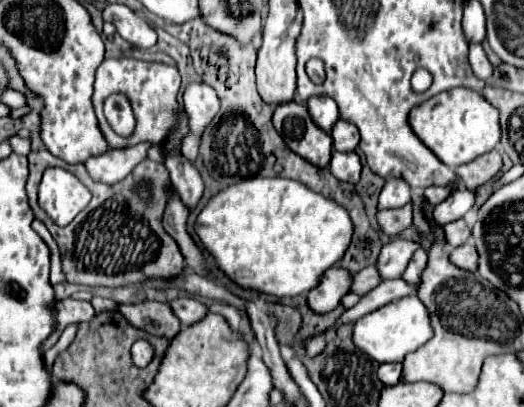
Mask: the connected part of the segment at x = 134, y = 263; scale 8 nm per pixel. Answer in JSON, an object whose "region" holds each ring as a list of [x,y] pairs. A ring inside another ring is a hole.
{"region":[[[41,148],[37,152],[29,152],[29,180],[27,180],[27,196],[29,196],[29,204],[35,212],[35,218],[41,218],[45,222],[45,226],[49,228],[51,236],[55,238],[55,242],[59,244],[59,250],[61,250],[61,264],[63,264],[63,274],[65,274],[65,280],[71,282],[71,284],[83,284],[83,286],[111,286],[111,288],[117,288],[117,276],[121,272],[125,272],[125,276],[129,276],[127,272],[133,272],[135,276],[141,274],[141,280],[139,278],[133,278],[131,274],[131,282],[139,284],[139,282],[149,282],[149,280],[173,280],[177,276],[181,276],[181,272],[185,270],[185,262],[183,262],[183,254],[179,254],[179,246],[175,246],[175,240],[165,232],[163,224],[161,224],[161,218],[163,218],[163,210],[165,210],[165,202],[167,202],[167,186],[169,186],[169,172],[165,170],[163,164],[157,164],[153,160],[143,160],[123,182],[117,182],[117,184],[99,184],[95,180],[91,180],[91,176],[87,174],[85,170],[85,164],[67,164],[59,158],[55,158],[49,150]],[[47,166],[61,166],[61,168],[67,168],[71,170],[87,188],[89,192],[93,194],[93,200],[87,204],[85,210],[79,212],[79,216],[67,224],[67,226],[59,226],[55,224],[37,204],[37,186],[41,182],[41,174]],[[139,178],[151,178],[151,198],[155,198],[155,202],[151,202],[151,206],[143,206],[143,202],[135,202],[135,194],[131,194],[131,186],[135,186],[135,182],[139,182]],[[85,256],[91,256],[95,260],[99,260],[97,268],[101,270],[95,270],[99,274],[87,274],[85,270]]]}

